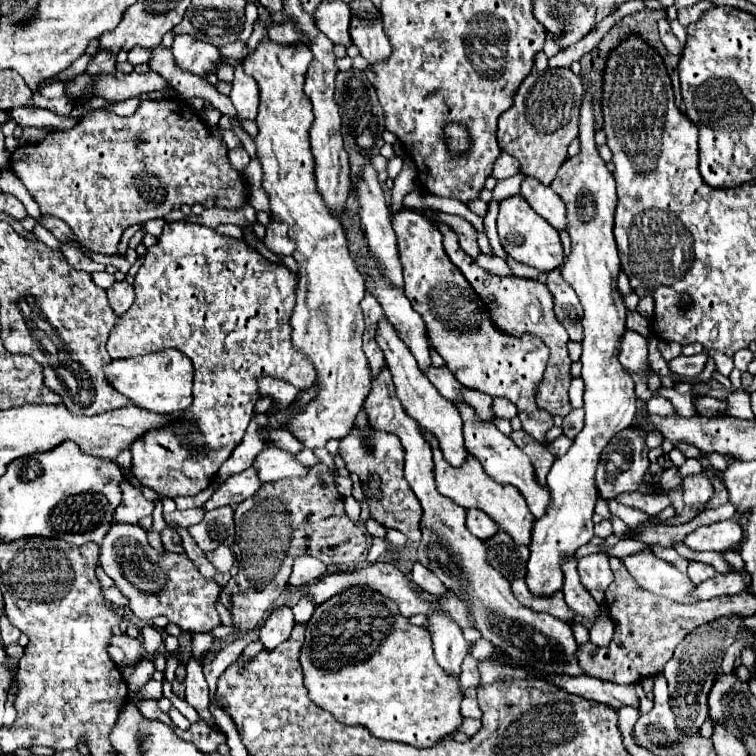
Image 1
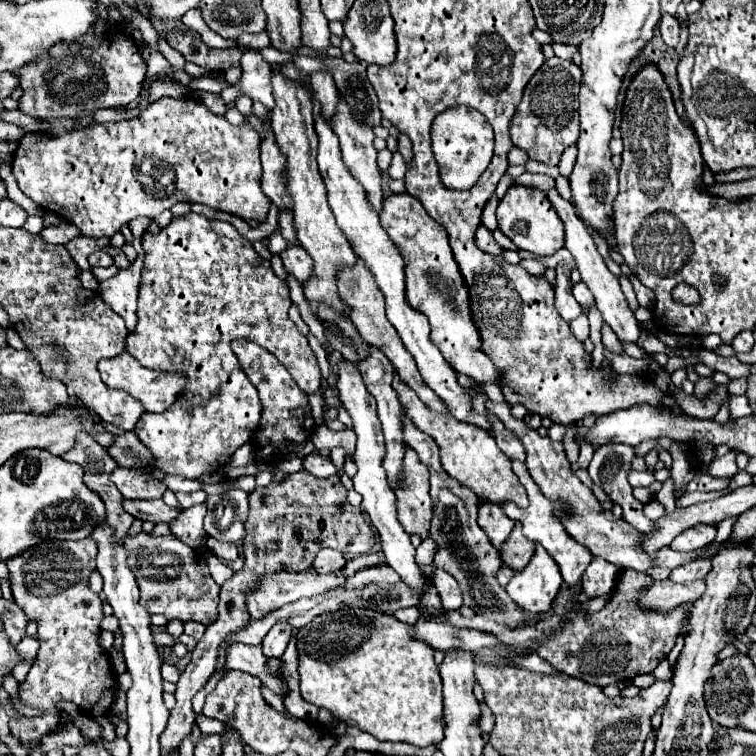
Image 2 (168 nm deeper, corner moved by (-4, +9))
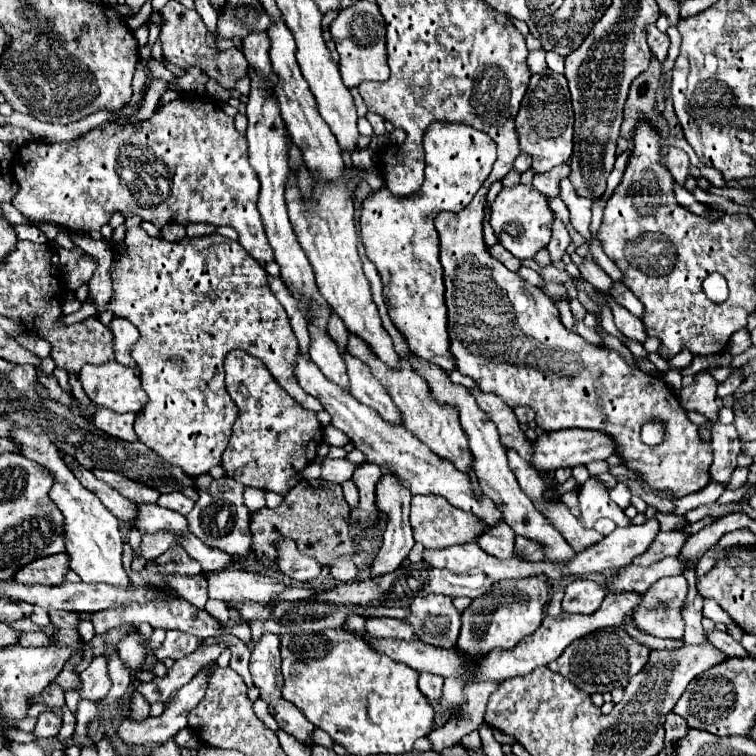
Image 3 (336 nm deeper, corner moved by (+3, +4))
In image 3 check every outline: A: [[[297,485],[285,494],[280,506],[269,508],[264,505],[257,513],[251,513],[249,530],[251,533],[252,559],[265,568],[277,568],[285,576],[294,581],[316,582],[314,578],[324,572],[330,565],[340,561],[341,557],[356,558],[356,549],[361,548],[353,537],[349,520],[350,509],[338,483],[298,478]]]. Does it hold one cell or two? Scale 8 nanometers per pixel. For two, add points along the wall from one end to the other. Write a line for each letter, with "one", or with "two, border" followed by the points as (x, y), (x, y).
A: two, border (278, 568), (278, 551), (275, 545), (283, 538), (291, 539), (302, 553), (325, 568)

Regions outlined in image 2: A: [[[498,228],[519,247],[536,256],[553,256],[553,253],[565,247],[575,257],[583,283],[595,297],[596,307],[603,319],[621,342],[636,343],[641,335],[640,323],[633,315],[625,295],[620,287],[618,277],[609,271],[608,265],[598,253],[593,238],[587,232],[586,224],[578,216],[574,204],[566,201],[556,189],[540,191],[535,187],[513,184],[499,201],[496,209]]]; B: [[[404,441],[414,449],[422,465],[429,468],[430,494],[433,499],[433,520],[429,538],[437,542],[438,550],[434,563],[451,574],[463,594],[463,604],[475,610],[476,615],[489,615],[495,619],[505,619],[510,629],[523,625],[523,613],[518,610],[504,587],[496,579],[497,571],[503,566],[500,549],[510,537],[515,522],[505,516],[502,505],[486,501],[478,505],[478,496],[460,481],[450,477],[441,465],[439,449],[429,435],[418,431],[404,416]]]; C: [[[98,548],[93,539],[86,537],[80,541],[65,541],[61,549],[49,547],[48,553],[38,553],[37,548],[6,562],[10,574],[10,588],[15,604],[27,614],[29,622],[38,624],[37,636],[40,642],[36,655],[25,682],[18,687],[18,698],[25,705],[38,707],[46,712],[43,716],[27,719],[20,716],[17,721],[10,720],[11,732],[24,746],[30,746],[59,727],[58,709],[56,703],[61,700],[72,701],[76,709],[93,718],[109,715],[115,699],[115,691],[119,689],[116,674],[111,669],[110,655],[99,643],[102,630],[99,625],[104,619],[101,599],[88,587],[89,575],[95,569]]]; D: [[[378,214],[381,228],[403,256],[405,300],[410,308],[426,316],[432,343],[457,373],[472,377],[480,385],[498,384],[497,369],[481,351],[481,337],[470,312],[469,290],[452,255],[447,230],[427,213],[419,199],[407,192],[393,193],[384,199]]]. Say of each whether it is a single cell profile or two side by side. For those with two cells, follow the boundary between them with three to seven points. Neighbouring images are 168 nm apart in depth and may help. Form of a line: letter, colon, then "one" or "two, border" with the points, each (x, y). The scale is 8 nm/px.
A: two, border (546, 192), (546, 197), (563, 225), (564, 245)
B: two, border (478, 505), (476, 523), (488, 540), (499, 550)
C: one
D: one

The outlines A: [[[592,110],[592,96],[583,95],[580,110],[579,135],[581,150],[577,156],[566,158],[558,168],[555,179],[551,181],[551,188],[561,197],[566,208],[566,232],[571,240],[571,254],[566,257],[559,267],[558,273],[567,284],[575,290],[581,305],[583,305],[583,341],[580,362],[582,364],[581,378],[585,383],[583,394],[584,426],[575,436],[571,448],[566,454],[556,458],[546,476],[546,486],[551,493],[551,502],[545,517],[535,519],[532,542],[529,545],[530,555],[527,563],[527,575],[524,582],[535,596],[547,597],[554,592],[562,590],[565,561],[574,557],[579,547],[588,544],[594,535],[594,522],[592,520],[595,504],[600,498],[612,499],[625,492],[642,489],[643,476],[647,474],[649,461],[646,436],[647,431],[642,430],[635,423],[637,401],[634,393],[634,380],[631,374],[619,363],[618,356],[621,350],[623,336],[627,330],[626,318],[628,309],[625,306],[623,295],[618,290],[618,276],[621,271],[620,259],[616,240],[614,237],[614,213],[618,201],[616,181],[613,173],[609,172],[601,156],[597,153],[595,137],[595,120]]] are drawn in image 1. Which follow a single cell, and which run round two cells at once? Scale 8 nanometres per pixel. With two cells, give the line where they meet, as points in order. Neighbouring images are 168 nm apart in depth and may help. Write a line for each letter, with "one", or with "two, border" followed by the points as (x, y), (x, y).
A: two, border (635, 423), (629, 424), (617, 431), (600, 452), (594, 474), (596, 489), (600, 496)

